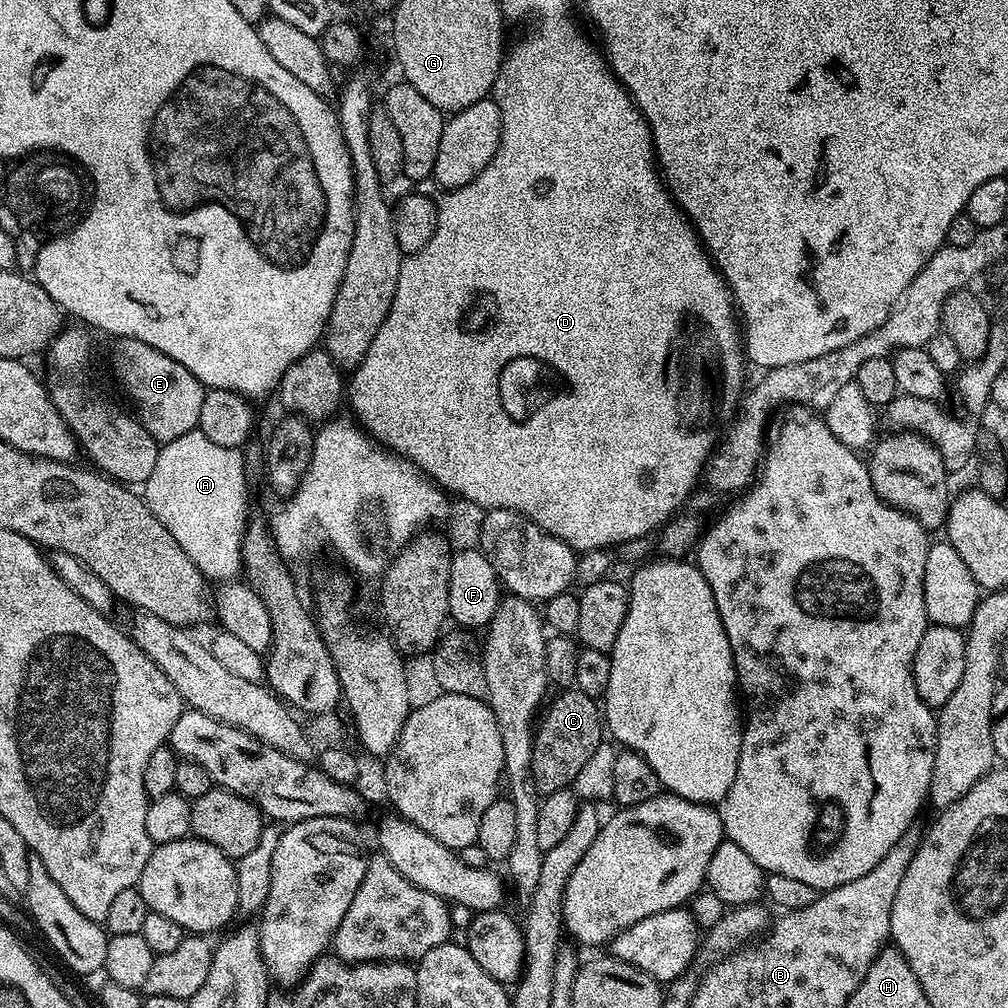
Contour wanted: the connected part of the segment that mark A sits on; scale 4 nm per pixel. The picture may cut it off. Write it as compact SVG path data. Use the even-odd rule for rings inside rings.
M200 431L187 432L182 434L182 438L174 438L168 444L163 445L158 454L158 462L154 462L154 471L150 473L150 478L142 485L142 499L148 505L158 522L162 522L166 526L166 530L170 530L170 534L174 534L174 542L178 542L182 546L182 550L186 550L186 554L198 566L198 570L209 581L215 582L231 582L235 581L242 572L242 561L240 559L240 551L242 550L242 542L244 541L244 530L250 519L248 513L248 472L244 469L243 451L235 448L227 448L226 446L218 446L214 442L210 442L210 438L206 438L206 434Z

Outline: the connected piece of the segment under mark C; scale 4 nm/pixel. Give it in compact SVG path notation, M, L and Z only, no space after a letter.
M564 690L559 695L552 705L547 705L548 713L546 708L539 717L532 738L532 777L540 794L557 792L574 783L578 770L590 762L590 754L598 750L606 736L601 705L593 697L579 690Z

